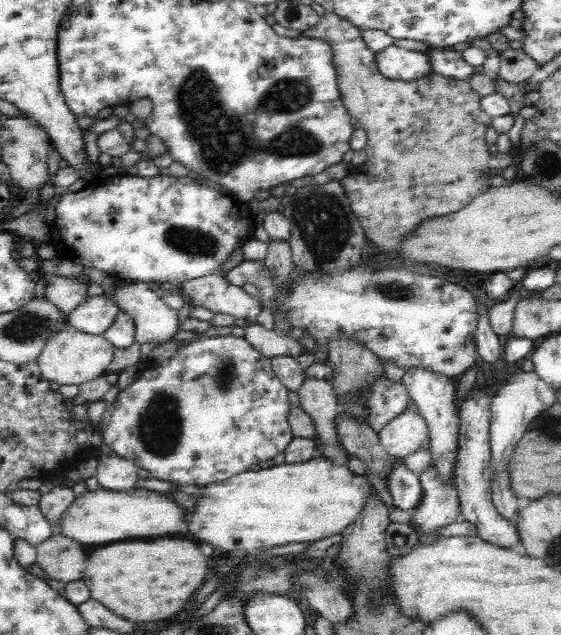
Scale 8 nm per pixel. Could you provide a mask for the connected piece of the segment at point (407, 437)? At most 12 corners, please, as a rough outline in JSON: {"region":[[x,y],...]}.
{"region":[[406,409],[379,432],[396,458],[418,451],[429,430],[419,413]]}

